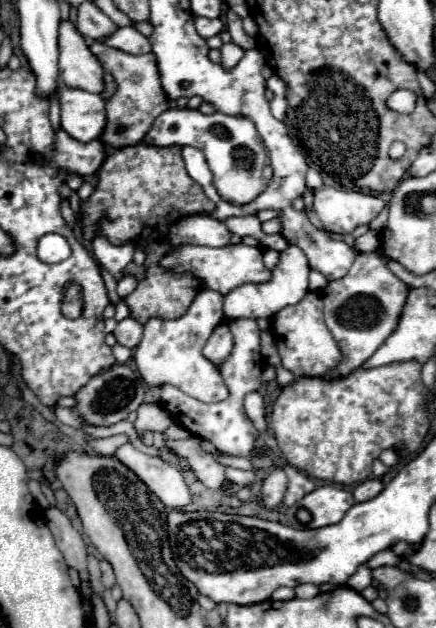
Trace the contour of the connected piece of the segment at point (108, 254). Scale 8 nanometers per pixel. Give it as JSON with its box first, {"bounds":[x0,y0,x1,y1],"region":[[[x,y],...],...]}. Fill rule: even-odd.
{"bounds":[91,223,135,279],"region":[[[101,223],[95,225],[95,237],[91,241],[93,245],[93,253],[97,257],[97,261],[111,271],[111,275],[115,279],[121,279],[125,277],[125,265],[133,259],[133,253],[135,253],[135,241],[123,241],[119,245],[111,243],[107,239],[107,235],[101,233]]]}

